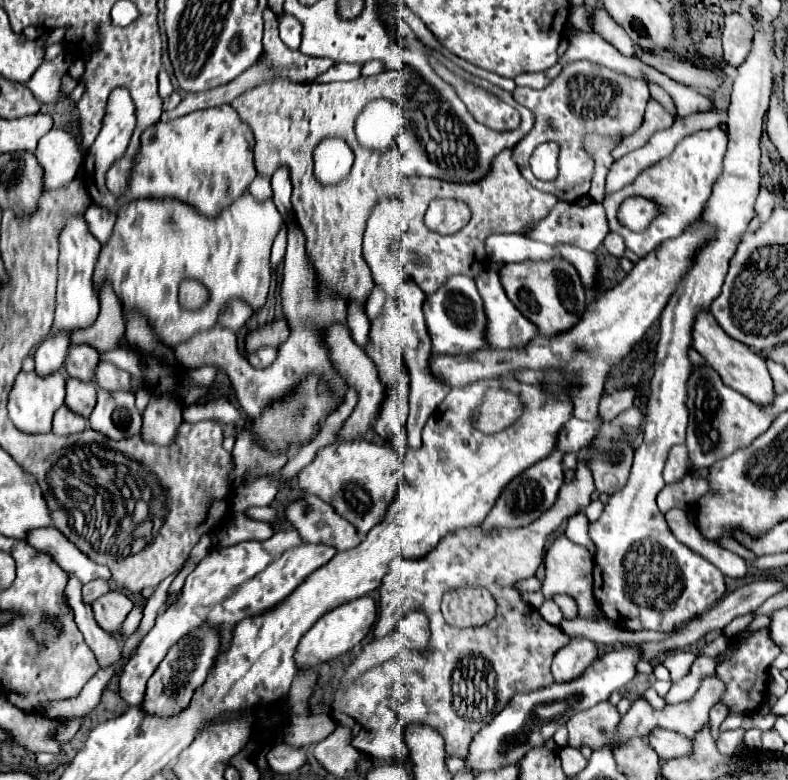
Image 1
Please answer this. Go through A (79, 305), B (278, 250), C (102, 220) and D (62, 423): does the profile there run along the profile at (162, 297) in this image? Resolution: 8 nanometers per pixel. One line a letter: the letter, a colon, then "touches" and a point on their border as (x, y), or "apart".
A: touches (94, 269)
B: touches (271, 247)
C: touches (112, 230)
D: apart

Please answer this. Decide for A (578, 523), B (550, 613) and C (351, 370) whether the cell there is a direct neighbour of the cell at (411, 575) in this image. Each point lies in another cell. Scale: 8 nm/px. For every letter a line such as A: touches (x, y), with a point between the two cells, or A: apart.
A: touches (573, 515)
B: touches (546, 620)
C: apart

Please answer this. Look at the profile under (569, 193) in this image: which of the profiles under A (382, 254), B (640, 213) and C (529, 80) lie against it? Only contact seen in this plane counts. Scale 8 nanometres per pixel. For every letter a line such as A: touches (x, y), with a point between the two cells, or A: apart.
A: touches (529, 181)
B: apart
C: touches (557, 75)

